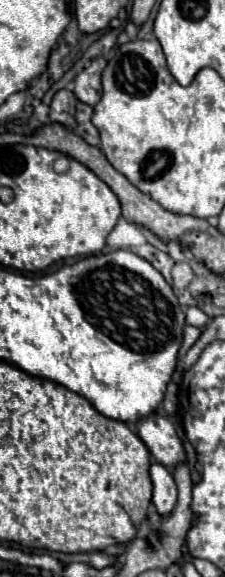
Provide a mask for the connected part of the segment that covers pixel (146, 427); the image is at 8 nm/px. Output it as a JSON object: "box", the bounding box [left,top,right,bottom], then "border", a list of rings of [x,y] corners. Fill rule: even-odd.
{"box":[138,413,186,471],"border":[[[154,413],[144,421],[138,421],[138,435],[150,449],[156,463],[162,463],[170,471],[186,461],[184,445],[174,429],[174,425],[162,415]],[[142,431],[142,435],[140,435]]]}

